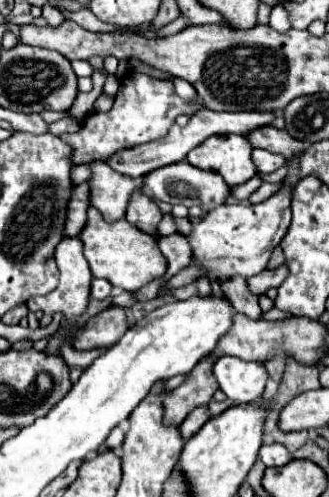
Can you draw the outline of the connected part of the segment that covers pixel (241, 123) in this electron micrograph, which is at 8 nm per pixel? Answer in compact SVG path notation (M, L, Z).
M201 109L197 111L189 123L185 127L173 125L167 133L167 137L159 139L159 141L151 141L133 149L125 149L119 155L115 155L111 161L107 161L115 171L121 173L131 173L135 175L135 179L145 177L145 173L151 173L153 169L159 169L163 165L171 165L171 163L179 163L187 157L187 153L191 149L195 149L199 143L203 143L207 137L211 135L227 135L227 133L237 133L237 135L249 135L253 129L265 127L275 119L275 113L213 113L211 109Z

